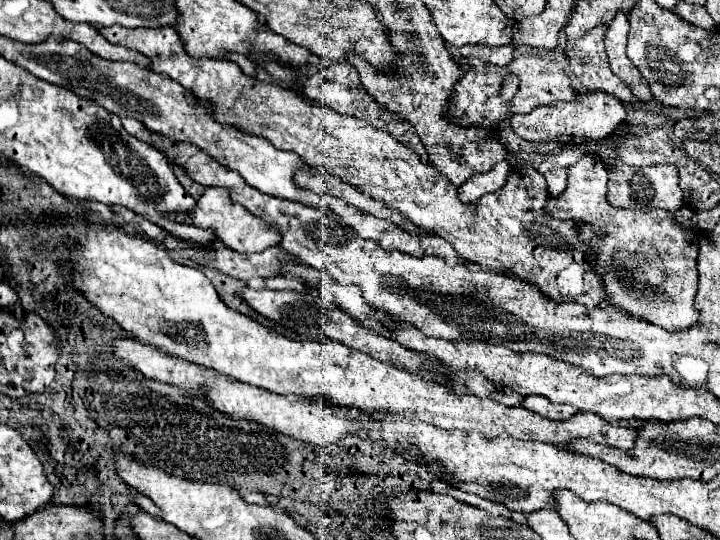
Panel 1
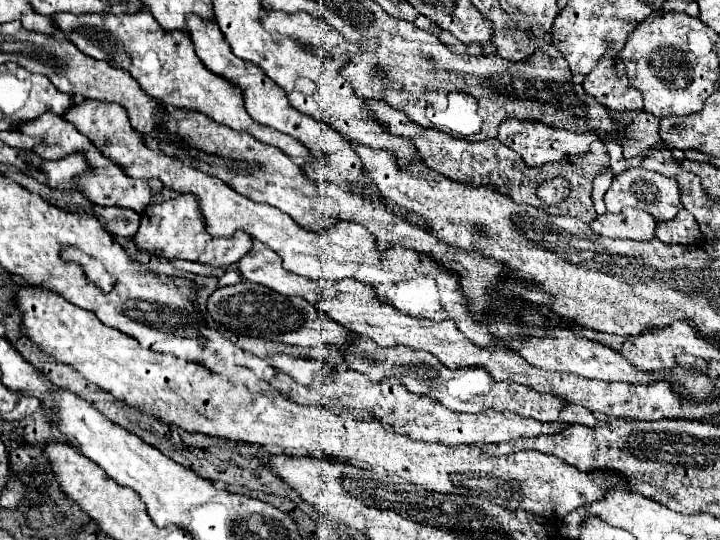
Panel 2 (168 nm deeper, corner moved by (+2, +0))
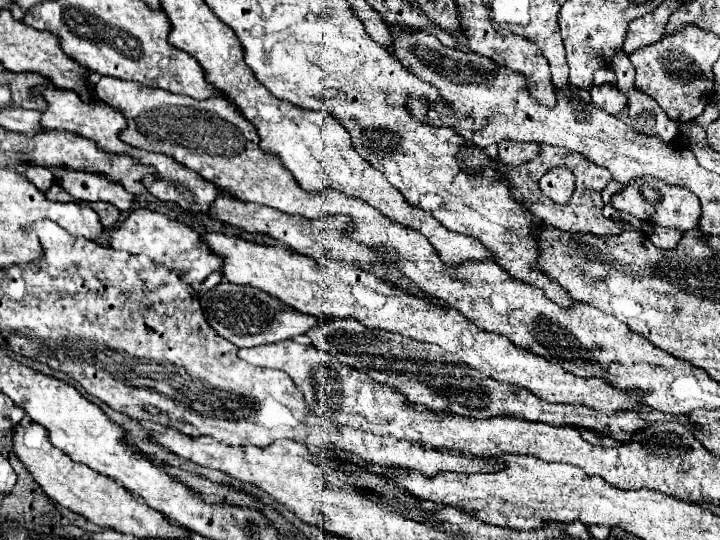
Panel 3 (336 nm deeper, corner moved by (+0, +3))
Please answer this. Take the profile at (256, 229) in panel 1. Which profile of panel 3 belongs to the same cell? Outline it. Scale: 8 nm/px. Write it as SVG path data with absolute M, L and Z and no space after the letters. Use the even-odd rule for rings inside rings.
M136 208L126 214L118 228L108 236L104 246L112 250L126 250L130 254L146 254L154 264L174 270L186 284L202 282L212 272L220 270L220 260L216 260L216 256L212 256L212 252L208 252L208 248L200 244L200 234L196 230L148 208Z

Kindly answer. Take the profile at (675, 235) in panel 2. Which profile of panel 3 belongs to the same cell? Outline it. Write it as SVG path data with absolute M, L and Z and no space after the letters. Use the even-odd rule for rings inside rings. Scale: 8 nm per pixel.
M654 226L652 232L650 232L652 244L658 246L658 248L662 248L662 250L672 250L672 248L676 248L676 244L678 244L680 238L682 238L680 232L674 232L674 230L670 230L670 228L660 228L660 226Z

